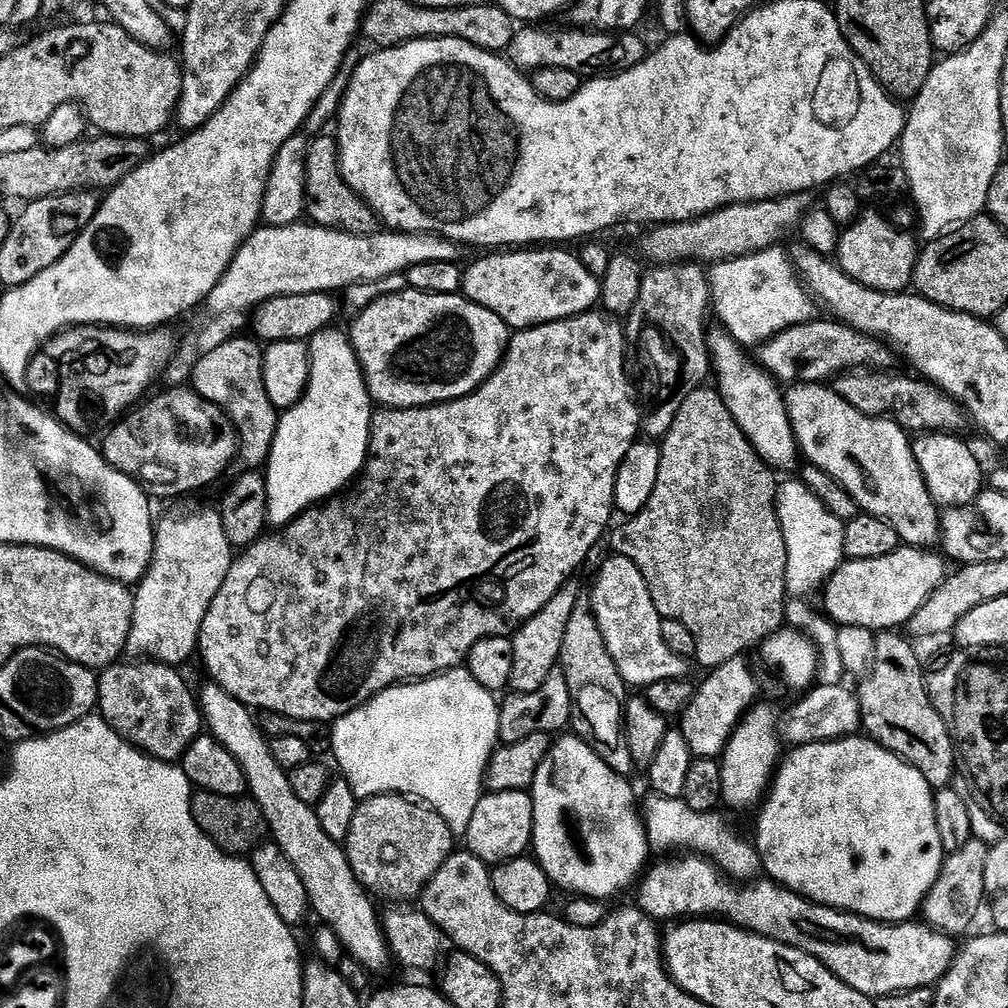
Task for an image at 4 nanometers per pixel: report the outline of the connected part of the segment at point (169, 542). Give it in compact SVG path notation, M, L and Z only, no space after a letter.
M180 504L177 508L170 509L164 517L159 517L152 565L139 581L140 589L137 587L134 592L136 606L128 648L136 651L133 652L136 654L150 653L159 656L169 663L176 664L186 659L195 650L196 643L201 643L206 614L218 590L222 590L226 574L230 574L233 559L234 545L228 537L227 526L219 507L203 508L200 504Z

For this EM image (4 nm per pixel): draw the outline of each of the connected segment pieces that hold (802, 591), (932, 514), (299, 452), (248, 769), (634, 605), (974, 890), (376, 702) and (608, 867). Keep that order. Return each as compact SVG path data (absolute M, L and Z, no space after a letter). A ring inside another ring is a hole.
M800 478L788 480L785 484L783 481L779 485L778 507L788 542L788 595L792 598L808 596L815 588L822 587L824 583L827 585L845 563L845 521L835 516Z
M797 382L787 389L786 399L788 402L788 416L792 419L792 429L796 432L796 441L798 443L799 451L808 459L807 463L809 465L815 466L823 470L823 472L828 472L829 475L833 477L840 484L841 488L848 491L853 500L856 501L857 505L867 515L869 516L881 516L883 520L888 520L890 523L896 527L900 532L901 541L907 542L912 546L924 546L929 542L928 536L939 537L942 532L942 512L936 503L936 499L932 496L932 489L928 487L927 481L924 480L924 474L920 469L920 463L916 460L916 450L913 441L910 439L908 441L909 433L906 431L905 425L903 423L897 422L895 424L895 419L889 418L888 416L875 416L864 412L860 408L856 408L850 403L849 400L844 400L840 396L839 392L833 390L831 387L825 386L823 383L819 384L806 384L803 382Z
M324 328L311 337L312 377L308 389L298 404L279 417L276 435L270 442L272 453L266 467L269 525L288 524L306 509L343 493L368 462L374 401L349 333L338 329Z
M219 683L208 684L199 693L200 703L204 710L204 718L211 735L215 736L220 743L225 744L238 758L238 762L243 766L244 773L248 779L248 786L252 799L257 800L262 806L264 817L268 819L268 827L275 843L283 848L284 853L296 864L297 870L302 874L302 878L308 887L308 898L313 909L324 912L324 916L329 925L334 929L337 937L349 948L348 952L352 956L363 954L364 956L376 956L380 953L380 937L384 935L382 931L382 916L372 905L372 900L368 897L366 889L360 885L361 877L352 869L352 864L348 861L347 851L335 840L337 838L326 827L325 821L320 818L317 809L307 800L303 800L296 786L289 769L280 763L279 755L268 745L268 740L264 737L262 729L256 725L253 709L245 704L239 696L232 695L227 688Z
M631 555L628 556L612 556L601 566L596 589L592 592L590 611L600 623L605 644L625 685L632 687L633 684L644 690L651 685L685 675L686 660L668 642L666 624L660 621L661 605L652 601L654 588L649 577L646 572L644 577L643 570L639 568L641 565Z
M973 838L966 843L959 845L955 849L956 853L949 855L944 861L940 877L934 882L934 886L928 891L928 897L924 899L922 916L931 927L937 932L947 932L953 938L959 938L968 927L976 920L976 915L980 912L980 907L984 904L984 892L989 891L986 880L986 864L988 851L990 849L989 841L984 838Z
M453 670L442 672L427 678L417 679L415 682L405 682L397 684L395 688L387 688L386 691L378 693L374 699L367 700L358 708L353 708L350 714L340 717L331 725L332 728L332 748L336 751L336 756L340 759L342 767L348 771L347 777L356 789L356 795L360 798L370 796L386 796L389 794L399 794L409 798L415 798L425 805L431 806L452 825L457 833L467 833L470 822L474 818L474 810L478 806L480 797L486 792L486 773L488 763L493 752L498 747L500 740L500 704L497 697L489 692L487 688L473 678L471 672L467 670Z
M561 735L553 743L530 789L536 801L534 852L559 887L561 884L564 888L573 888L580 896L607 901L608 896L618 895L632 883L633 887L645 871L650 851L648 829L631 786L582 737L568 735Z

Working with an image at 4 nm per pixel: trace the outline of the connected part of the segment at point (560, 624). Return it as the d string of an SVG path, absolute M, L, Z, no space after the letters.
M573 578L560 588L558 594L547 603L538 615L521 625L513 644L515 646L513 689L520 693L530 693L544 684L546 678L557 669L556 655L562 655L565 636L568 635L570 620L579 609L582 586Z

